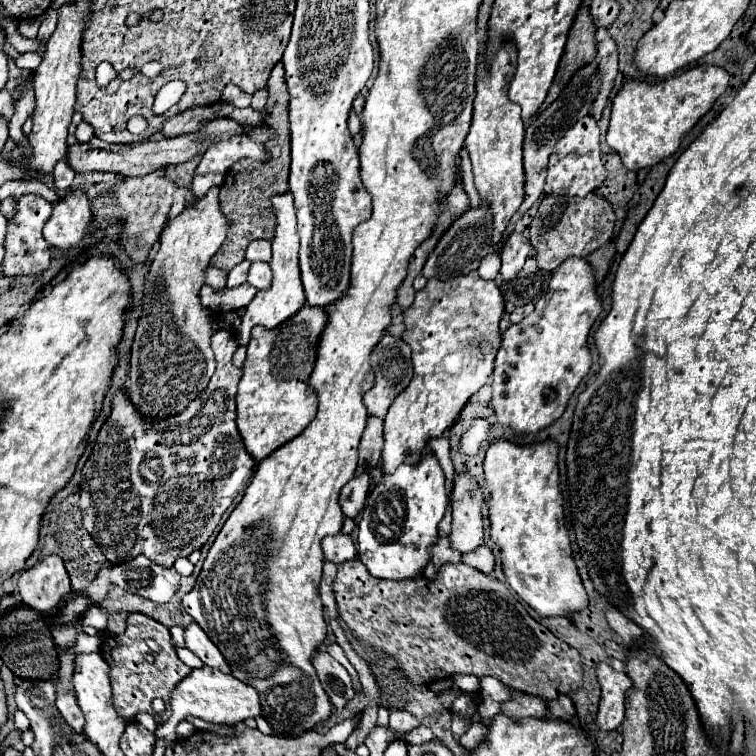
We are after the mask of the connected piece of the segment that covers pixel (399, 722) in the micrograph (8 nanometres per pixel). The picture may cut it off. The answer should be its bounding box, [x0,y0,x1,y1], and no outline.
[388,706,420,738]

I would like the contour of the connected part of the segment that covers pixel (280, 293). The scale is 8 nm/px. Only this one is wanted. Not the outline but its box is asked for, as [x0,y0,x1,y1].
[238,192,304,346]

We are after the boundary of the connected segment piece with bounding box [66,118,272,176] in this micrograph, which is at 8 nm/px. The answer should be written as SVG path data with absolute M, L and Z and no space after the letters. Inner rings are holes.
M216 118L216 120L208 120L204 122L198 132L190 132L190 134L182 134L170 140L162 140L162 142L144 142L138 146L130 146L124 148L120 152L106 152L106 150L98 150L98 148L90 148L88 144L74 144L68 148L68 164L76 170L76 172L116 172L122 176L142 176L148 172L154 172L156 168L166 168L168 164L180 164L180 162L190 162L196 156L204 154L210 146L222 142L222 140L230 140L232 136L256 136L256 134L268 134L272 128L266 122L260 122L256 126L246 126L246 124L238 124L232 118Z

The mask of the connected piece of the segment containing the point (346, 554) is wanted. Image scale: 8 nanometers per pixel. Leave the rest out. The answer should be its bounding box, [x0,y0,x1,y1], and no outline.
[322,532,356,564]

